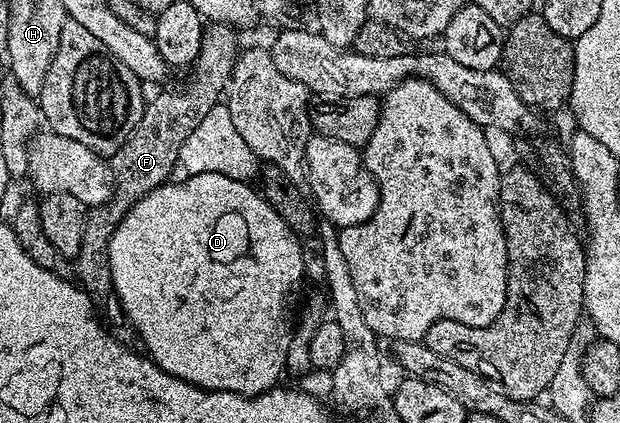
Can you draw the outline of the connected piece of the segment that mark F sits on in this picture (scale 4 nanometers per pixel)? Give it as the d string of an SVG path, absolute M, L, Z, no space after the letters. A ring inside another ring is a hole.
M209 23L205 27L200 53L194 61L196 81L189 88L176 88L173 92L160 92L153 100L151 97L145 103L142 122L138 122L138 126L130 134L130 138L110 157L110 167L114 173L114 187L111 198L104 204L95 205L86 218L86 230L82 239L81 249L78 250L78 254L74 259L75 279L78 281L79 287L83 288L92 297L92 303L98 309L107 331L111 332L112 336L122 346L126 346L134 352L143 353L145 346L140 341L140 335L137 334L136 329L132 327L132 323L128 320L124 307L120 305L119 296L116 295L116 287L110 274L110 250L108 249L110 238L114 234L116 227L122 222L122 218L132 209L133 204L140 201L148 192L153 192L155 188L161 188L161 186L173 179L172 171L177 171L178 165L181 163L180 152L183 150L183 143L186 142L186 138L189 138L190 134L201 125L202 118L209 114L211 108L221 103L228 87L228 81L232 78L232 68L236 65L236 57L238 55L236 36L238 36L237 29L230 24Z

